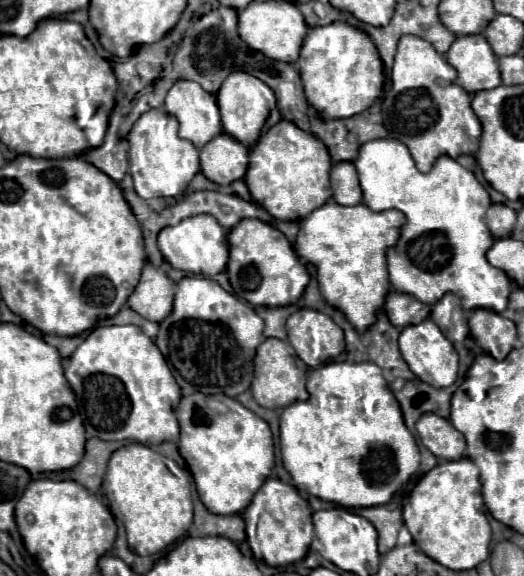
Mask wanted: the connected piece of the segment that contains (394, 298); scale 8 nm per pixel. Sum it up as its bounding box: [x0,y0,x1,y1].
[384,291,430,327]

